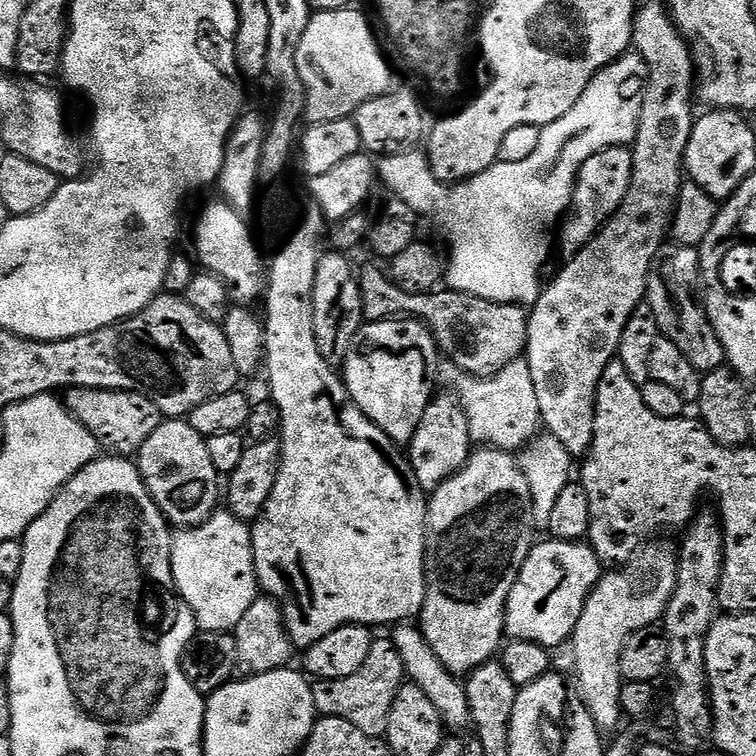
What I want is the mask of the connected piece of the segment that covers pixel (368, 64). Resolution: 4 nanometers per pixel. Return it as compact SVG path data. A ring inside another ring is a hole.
M355 7L316 12L308 21L300 52L308 55L318 75L328 87L328 96L340 107L339 115L351 117L367 100L378 100L393 91L392 68L376 45L376 36L368 20Z

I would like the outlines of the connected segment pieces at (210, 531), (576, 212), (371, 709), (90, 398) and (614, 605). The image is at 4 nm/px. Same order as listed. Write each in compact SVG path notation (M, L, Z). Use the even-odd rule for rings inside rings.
M217 510L205 524L177 531L172 541L172 573L176 590L195 614L200 632L232 632L242 622L242 614L258 599L251 527L233 512Z
M627 147L603 148L586 158L576 173L576 188L572 192L572 206L558 232L558 244L575 254L588 245L589 240L600 231L608 217L619 208L628 186L632 182L632 153Z
M376 638L370 646L370 658L366 658L366 666L362 666L358 674L342 680L318 680L312 684L314 706L320 716L342 718L358 726L362 734L384 738L388 735L390 710L405 683L404 663L391 639Z
M70 388L63 393L62 403L68 413L78 418L78 422L82 422L82 426L86 426L86 430L90 430L90 434L100 441L101 449L121 458L132 458L139 454L162 422L158 406L137 392Z
M656 538L645 543L627 564L605 571L596 588L588 595L586 606L578 618L578 626L572 631L570 649L576 659L576 680L580 683L578 699L584 703L601 733L615 733L621 727L622 650L636 632L663 621L667 604L675 592L677 555L675 547L671 548Z

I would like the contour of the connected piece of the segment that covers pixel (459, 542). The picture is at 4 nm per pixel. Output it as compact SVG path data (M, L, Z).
M491 446L473 451L462 470L455 472L431 493L424 547L424 571L428 589L424 595L424 608L418 617L418 627L426 642L430 642L430 650L438 654L442 666L446 666L453 674L467 674L475 668L481 668L501 651L500 639L506 636L506 602L530 547L530 539L524 533L524 519L529 519L531 506L530 486L517 457Z

